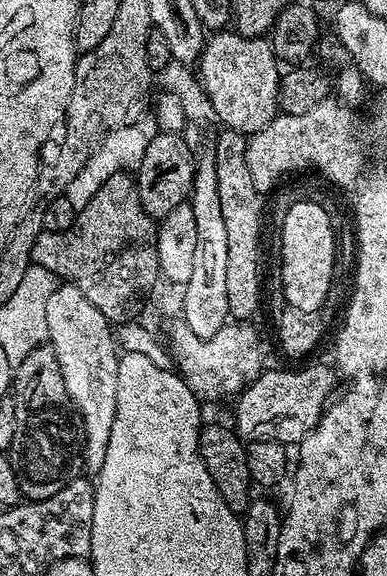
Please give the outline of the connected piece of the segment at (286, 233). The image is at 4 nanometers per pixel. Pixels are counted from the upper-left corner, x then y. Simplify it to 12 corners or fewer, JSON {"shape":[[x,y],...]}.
{"shape":[[296,202],[279,226],[281,292],[319,312],[339,240],[330,209]]}

